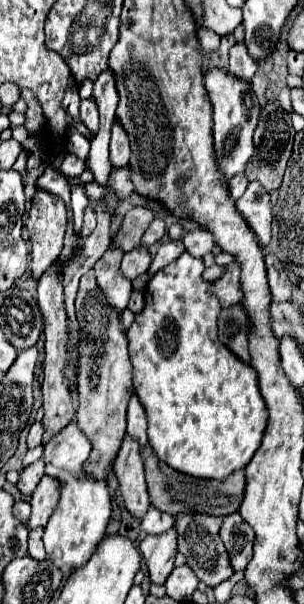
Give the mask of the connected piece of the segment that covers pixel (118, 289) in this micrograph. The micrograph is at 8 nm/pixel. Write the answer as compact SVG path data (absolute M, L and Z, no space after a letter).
M112 245L106 251L106 255L102 255L102 259L94 265L98 287L104 293L108 305L112 305L118 315L122 315L122 311L126 309L132 293L132 283L122 275L120 261L122 261L122 255L118 255L118 251L114 251L114 245Z

